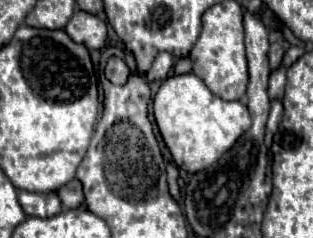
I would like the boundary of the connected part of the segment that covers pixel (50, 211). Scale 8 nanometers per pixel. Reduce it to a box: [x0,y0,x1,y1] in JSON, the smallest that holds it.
[18,190,62,218]

